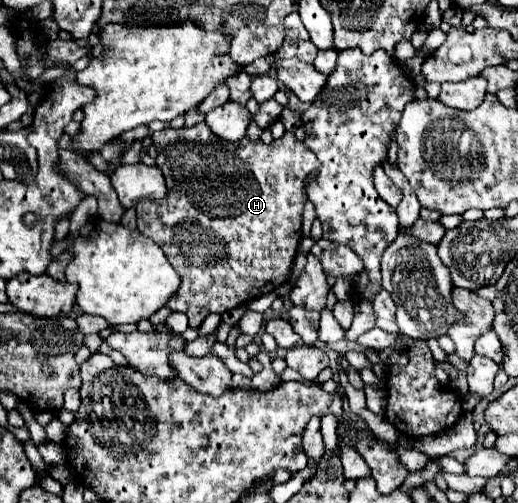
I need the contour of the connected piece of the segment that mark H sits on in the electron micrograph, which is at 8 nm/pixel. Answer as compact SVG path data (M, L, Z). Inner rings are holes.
M205 123L153 133L153 143L159 151L157 167L167 179L171 197L163 201L143 201L135 209L137 231L151 237L181 275L181 287L167 305L173 311L185 313L189 317L189 327L197 329L207 315L221 315L287 283L301 243L301 219L307 199L305 179L319 169L315 153L289 131L271 145L251 143L249 139L223 143L221 139L215 139ZM179 231L187 231L189 235L183 237Z

